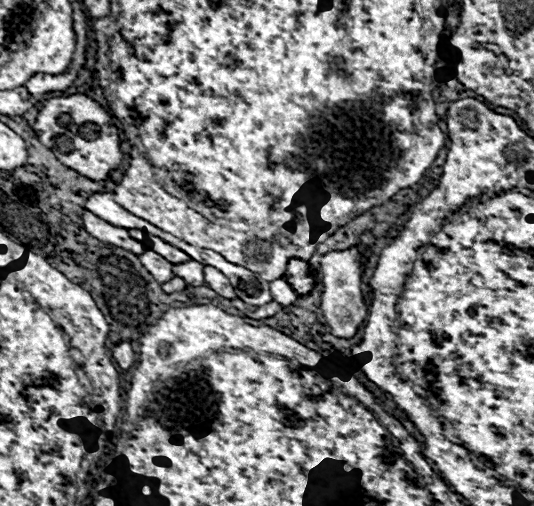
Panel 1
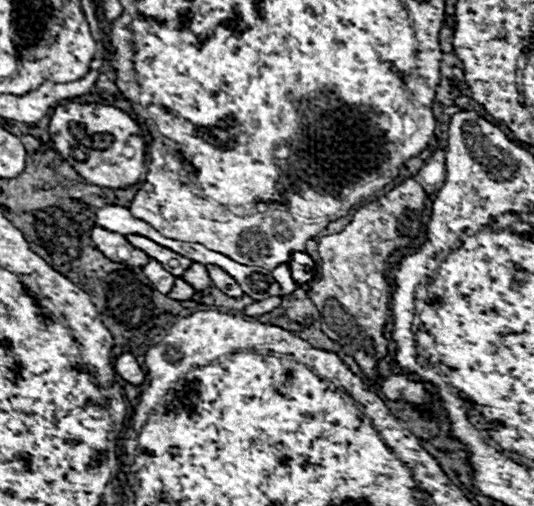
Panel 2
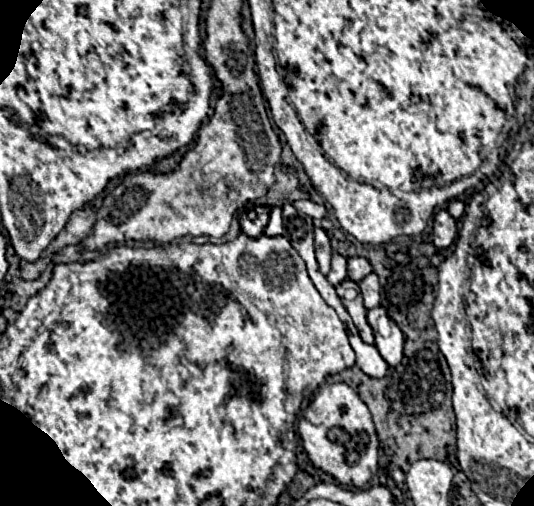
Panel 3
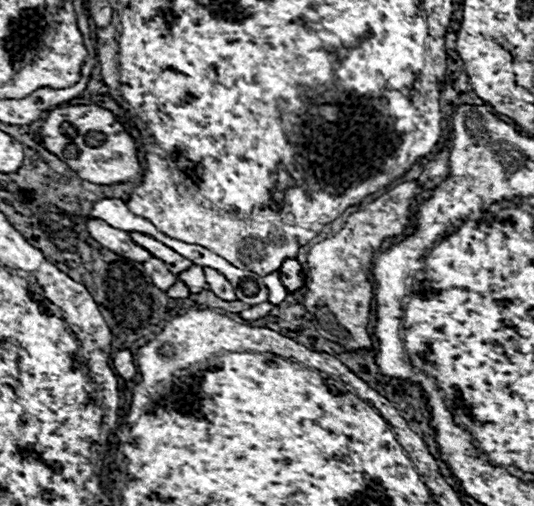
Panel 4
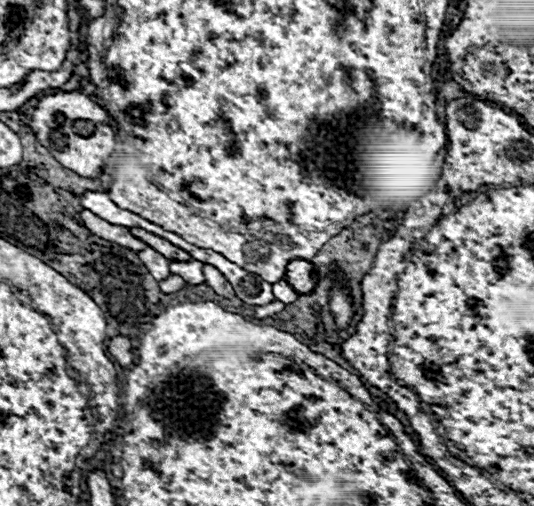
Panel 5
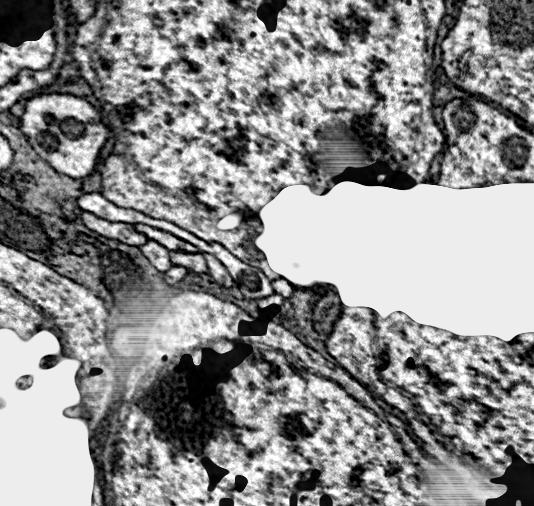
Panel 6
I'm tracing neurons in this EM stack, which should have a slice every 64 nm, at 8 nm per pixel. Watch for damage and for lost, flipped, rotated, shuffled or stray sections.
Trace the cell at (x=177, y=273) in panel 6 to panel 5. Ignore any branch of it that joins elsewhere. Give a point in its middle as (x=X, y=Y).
(x=174, y=283)

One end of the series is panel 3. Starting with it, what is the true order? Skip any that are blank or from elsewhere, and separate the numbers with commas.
3, 2, 4, 1, 5, 6

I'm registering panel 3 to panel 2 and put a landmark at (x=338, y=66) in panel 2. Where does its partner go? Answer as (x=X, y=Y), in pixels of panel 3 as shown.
(x=97, y=366)

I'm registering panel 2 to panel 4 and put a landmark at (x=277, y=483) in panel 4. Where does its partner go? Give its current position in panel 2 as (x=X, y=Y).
(x=262, y=486)

